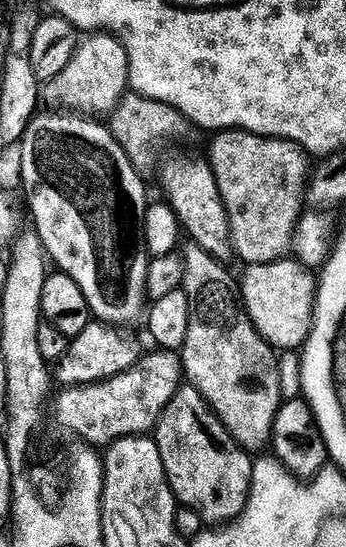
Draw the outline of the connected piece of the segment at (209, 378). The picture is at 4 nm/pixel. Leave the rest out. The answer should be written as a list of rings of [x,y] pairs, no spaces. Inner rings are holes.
[[[198,246],[188,247],[186,253],[184,252],[185,271],[181,286],[190,302],[188,337],[180,352],[185,382],[206,398],[206,404],[212,408],[219,421],[228,429],[230,436],[243,449],[251,453],[265,452],[271,442],[274,420],[284,402],[282,371],[278,368],[279,352],[271,347],[254,327],[246,308],[236,294],[236,279],[234,281],[226,272],[227,264]]]

